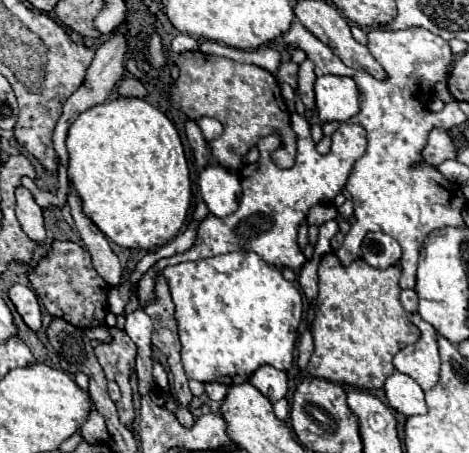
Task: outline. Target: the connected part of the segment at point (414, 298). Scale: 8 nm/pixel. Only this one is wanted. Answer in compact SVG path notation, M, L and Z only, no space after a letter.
M402 291L400 295L400 301L402 301L402 307L408 311L408 313L414 313L418 309L418 295L416 291Z

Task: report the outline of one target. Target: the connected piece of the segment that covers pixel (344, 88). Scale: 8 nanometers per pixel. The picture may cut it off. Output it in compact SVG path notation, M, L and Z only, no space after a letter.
M322 75L316 79L316 111L322 121L348 121L360 111L358 87L350 77Z

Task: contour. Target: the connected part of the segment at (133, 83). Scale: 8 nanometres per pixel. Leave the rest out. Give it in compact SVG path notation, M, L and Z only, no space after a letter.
M124 79L118 93L122 97L146 97L148 95L148 89L142 85L142 81L138 79Z

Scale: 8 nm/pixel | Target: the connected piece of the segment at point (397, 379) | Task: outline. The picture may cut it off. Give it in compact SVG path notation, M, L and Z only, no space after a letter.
M398 371L392 373L386 379L384 391L386 391L388 405L406 417L424 415L428 411L422 387L412 377L408 377L404 373L398 373Z

